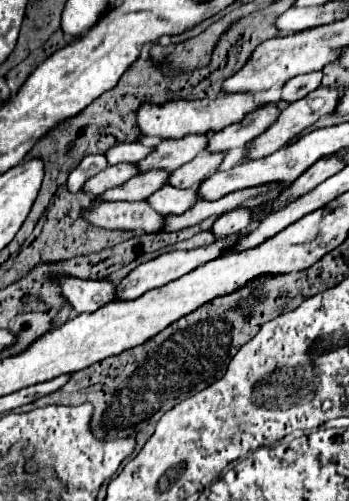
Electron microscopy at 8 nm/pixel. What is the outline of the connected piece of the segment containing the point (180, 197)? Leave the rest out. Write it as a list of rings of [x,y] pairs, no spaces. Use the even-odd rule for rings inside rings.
[[[165,185],[147,201],[149,205],[153,205],[153,209],[157,209],[157,213],[167,215],[187,211],[197,199],[199,195],[195,193],[195,189],[173,189],[173,185]]]

